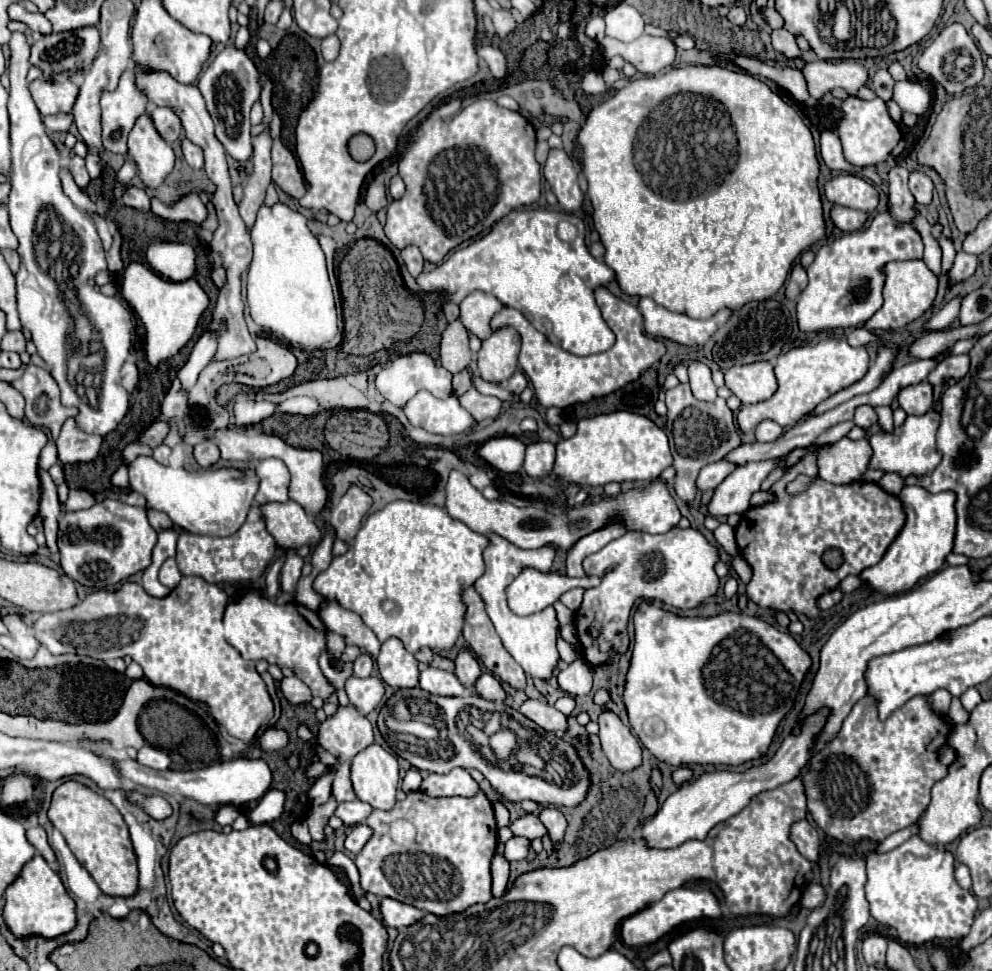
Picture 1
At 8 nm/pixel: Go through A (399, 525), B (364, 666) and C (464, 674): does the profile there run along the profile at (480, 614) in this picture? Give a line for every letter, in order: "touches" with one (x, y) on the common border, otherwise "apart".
A: touches (466, 608)
B: apart
C: touches (476, 659)

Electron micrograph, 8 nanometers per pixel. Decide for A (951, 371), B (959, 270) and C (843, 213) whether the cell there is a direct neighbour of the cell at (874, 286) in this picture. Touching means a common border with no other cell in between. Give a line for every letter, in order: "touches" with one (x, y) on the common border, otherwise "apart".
A: apart
B: apart
C: touches (857, 229)

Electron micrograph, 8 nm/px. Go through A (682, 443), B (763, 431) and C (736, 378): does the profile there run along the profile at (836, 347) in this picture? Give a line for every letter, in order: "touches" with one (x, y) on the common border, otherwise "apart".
A: touches (738, 425)
B: touches (773, 421)
C: touches (775, 390)

